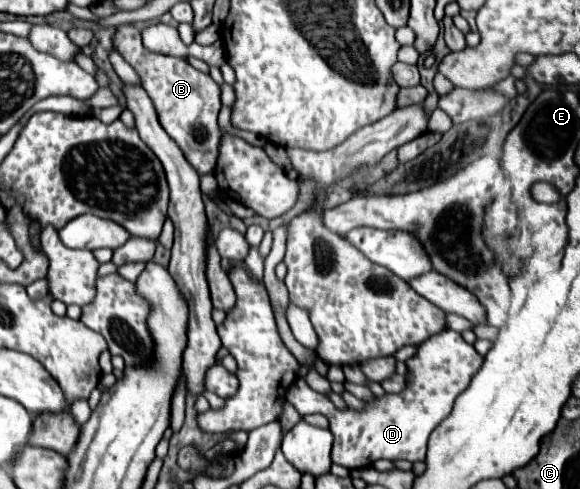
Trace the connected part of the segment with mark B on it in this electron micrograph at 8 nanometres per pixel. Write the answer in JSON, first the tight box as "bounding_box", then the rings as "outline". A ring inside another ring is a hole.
{"bounding_box":[112,25,220,173],"outline":[[[118,25],[112,37],[114,49],[134,67],[140,77],[142,87],[154,101],[160,125],[164,131],[178,143],[188,163],[198,173],[212,173],[218,159],[218,145],[220,145],[220,129],[218,129],[218,111],[220,111],[220,87],[214,83],[210,75],[200,73],[182,57],[168,57],[158,55],[142,47],[140,29],[134,25]]]}

